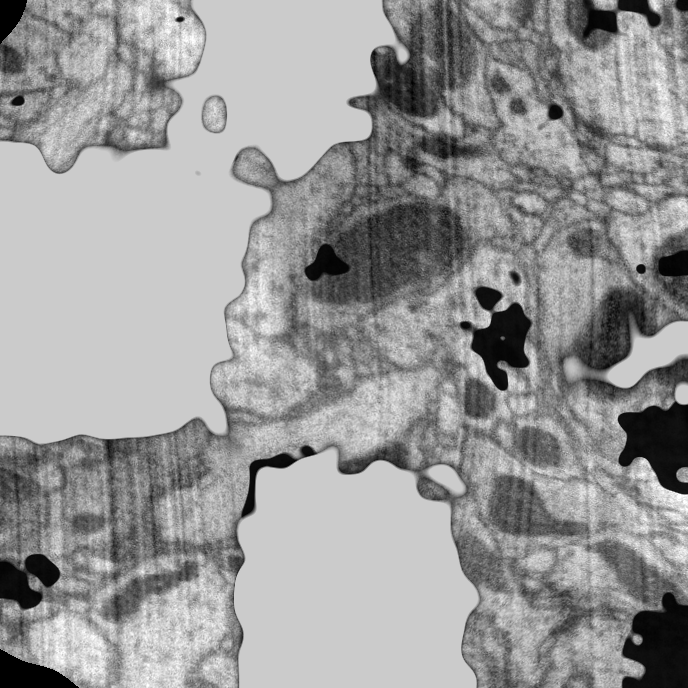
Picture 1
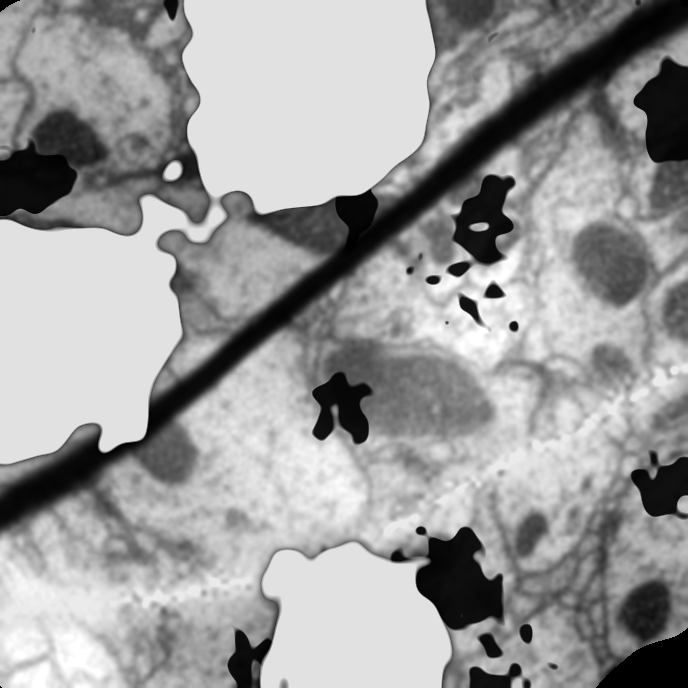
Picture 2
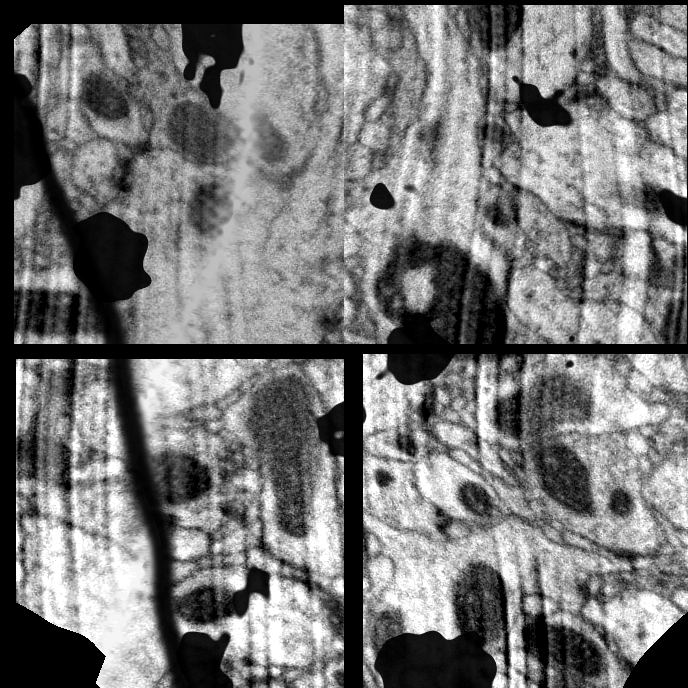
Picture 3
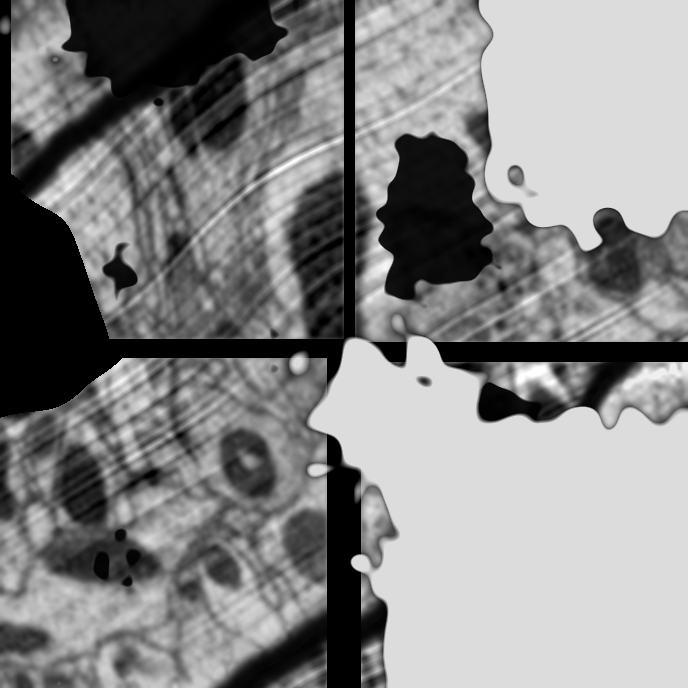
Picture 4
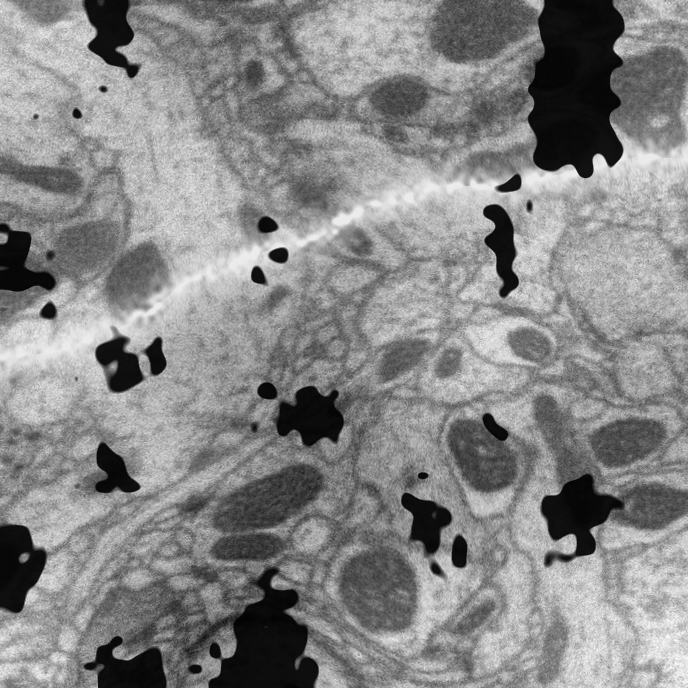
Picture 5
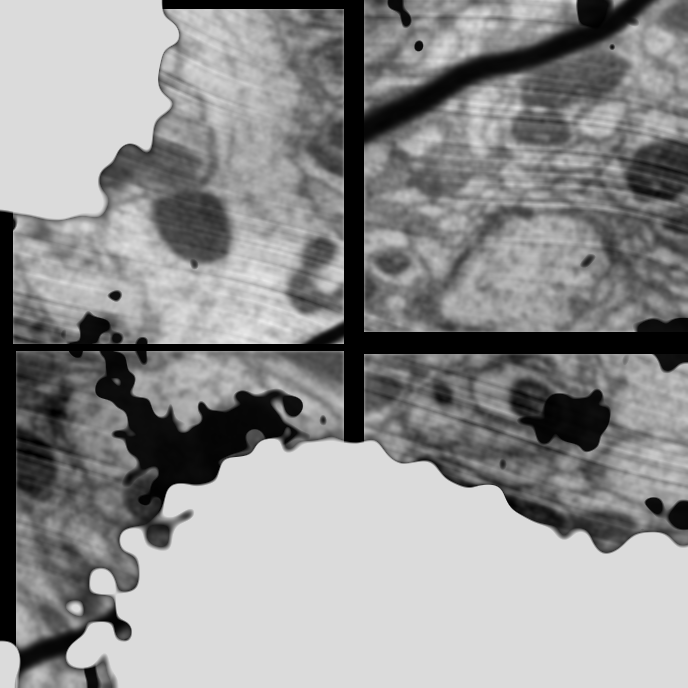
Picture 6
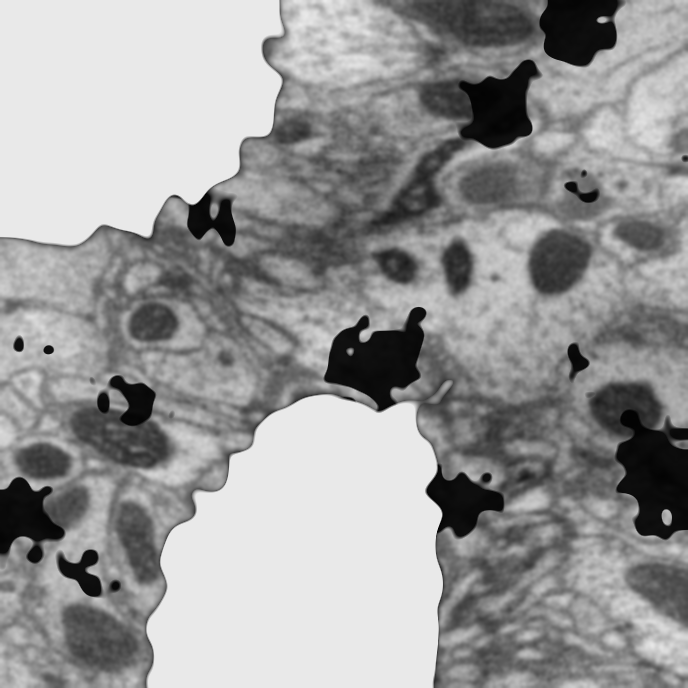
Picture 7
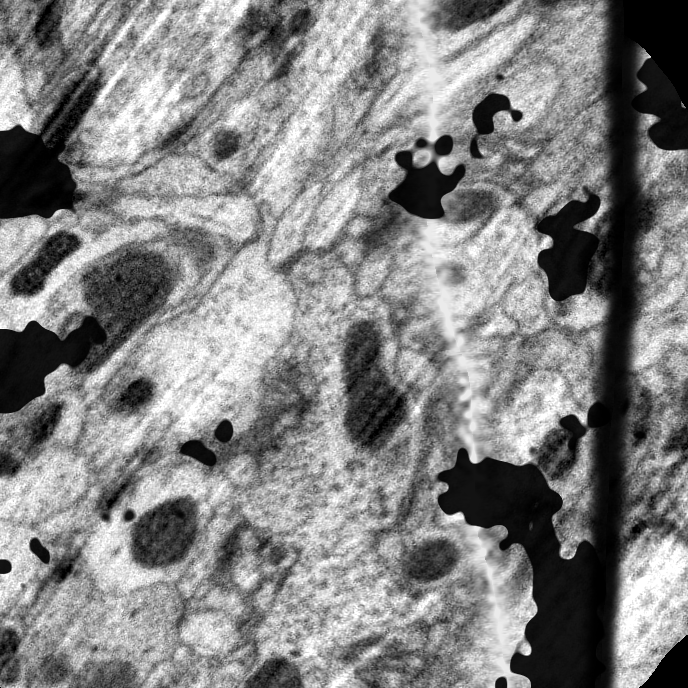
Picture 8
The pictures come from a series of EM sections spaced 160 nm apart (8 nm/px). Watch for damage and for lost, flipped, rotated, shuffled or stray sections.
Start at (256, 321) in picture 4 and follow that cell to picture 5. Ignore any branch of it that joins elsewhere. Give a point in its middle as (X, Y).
(53, 573)

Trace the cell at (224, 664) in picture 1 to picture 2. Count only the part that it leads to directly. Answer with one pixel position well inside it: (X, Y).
(168, 26)

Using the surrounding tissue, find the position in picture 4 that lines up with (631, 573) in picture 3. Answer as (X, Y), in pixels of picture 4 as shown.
(166, 416)

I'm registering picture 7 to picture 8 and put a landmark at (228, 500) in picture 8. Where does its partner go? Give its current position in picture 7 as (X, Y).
(560, 420)

